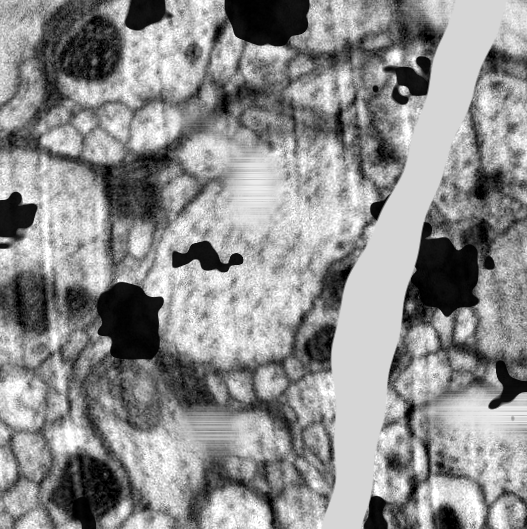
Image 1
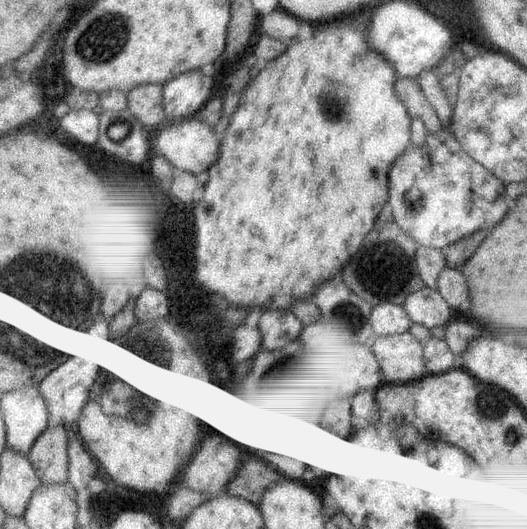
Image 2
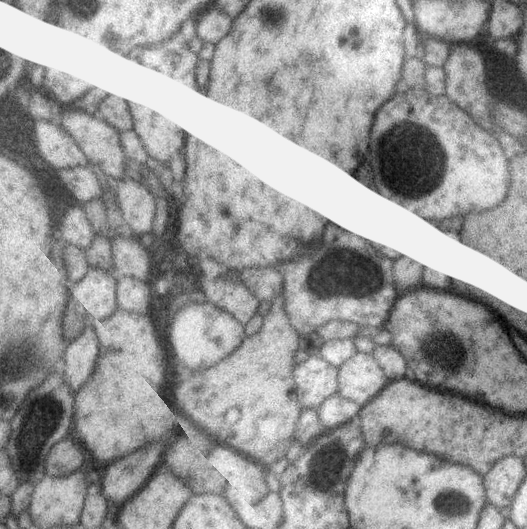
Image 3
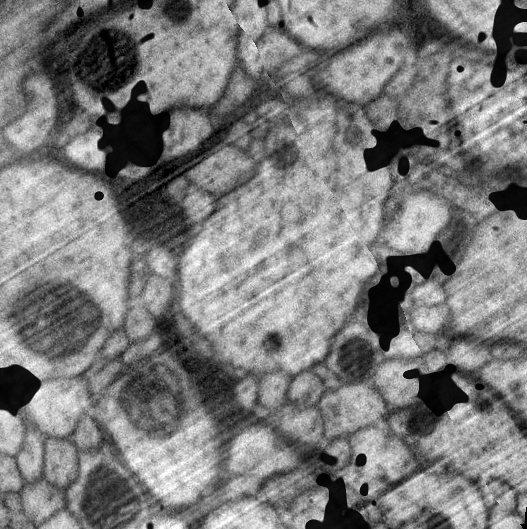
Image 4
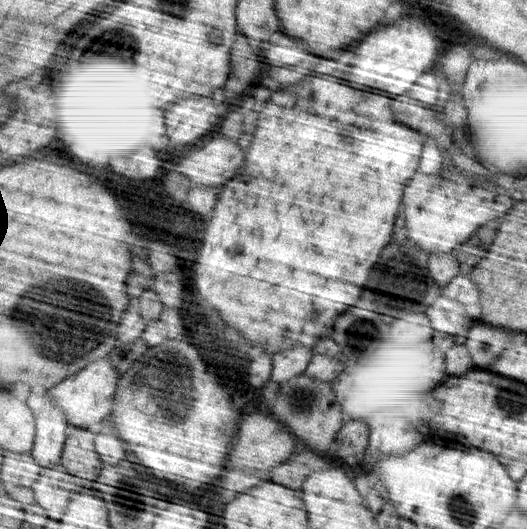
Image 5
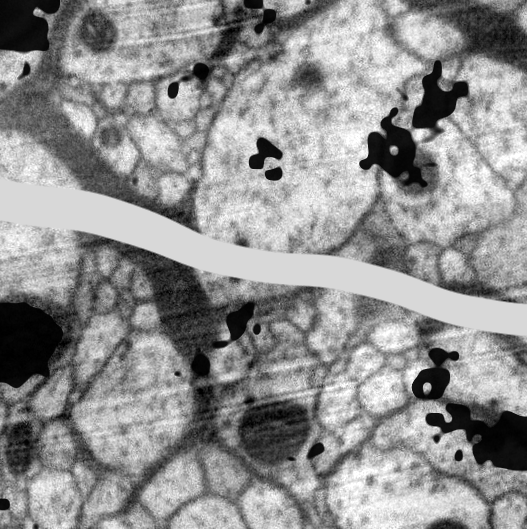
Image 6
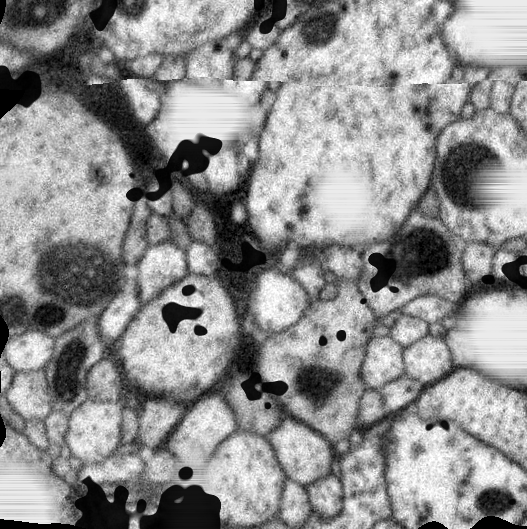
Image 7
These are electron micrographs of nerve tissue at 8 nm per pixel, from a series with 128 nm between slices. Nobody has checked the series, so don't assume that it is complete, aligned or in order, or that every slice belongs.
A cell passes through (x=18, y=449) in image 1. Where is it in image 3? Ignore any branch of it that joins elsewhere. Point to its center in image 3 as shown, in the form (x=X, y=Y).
(x=65, y=459)

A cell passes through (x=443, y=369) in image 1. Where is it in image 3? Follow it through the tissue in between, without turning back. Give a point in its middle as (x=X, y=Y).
(x=360, y=378)

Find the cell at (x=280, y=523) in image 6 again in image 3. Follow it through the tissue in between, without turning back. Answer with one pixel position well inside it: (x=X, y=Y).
(x=240, y=481)

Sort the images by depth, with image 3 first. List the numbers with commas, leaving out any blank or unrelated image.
3, 7, 6, 2, 5, 4, 1

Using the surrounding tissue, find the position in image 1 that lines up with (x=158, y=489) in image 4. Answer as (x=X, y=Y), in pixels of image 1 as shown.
(x=135, y=475)

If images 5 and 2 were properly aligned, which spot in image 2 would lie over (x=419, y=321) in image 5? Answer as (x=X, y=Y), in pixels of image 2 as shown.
(x=405, y=312)

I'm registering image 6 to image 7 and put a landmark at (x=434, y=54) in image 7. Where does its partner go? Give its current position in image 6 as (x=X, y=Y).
(x=401, y=50)

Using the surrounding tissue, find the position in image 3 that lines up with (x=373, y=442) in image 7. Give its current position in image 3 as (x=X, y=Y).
(x=319, y=463)

